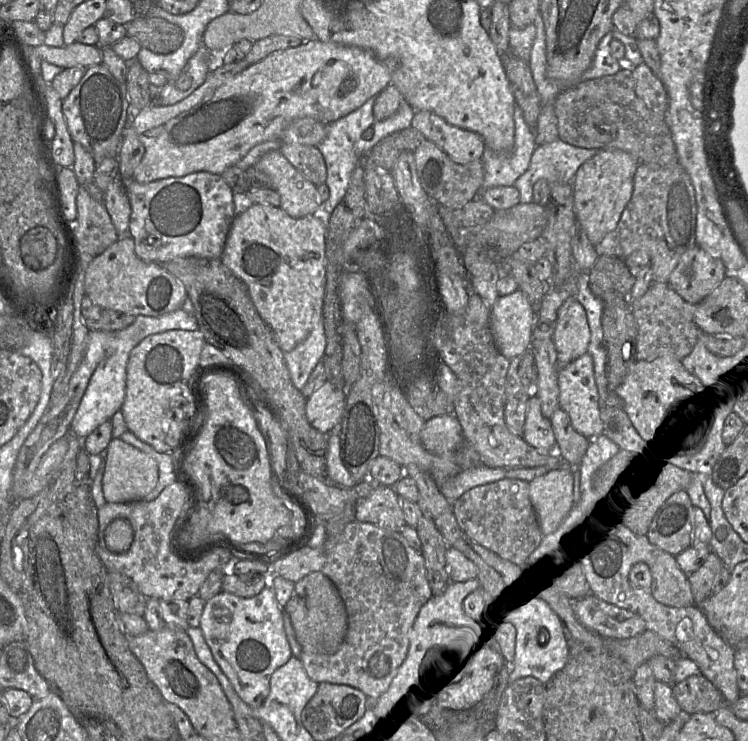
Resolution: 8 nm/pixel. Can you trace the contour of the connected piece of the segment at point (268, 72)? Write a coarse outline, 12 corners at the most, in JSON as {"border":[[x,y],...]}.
{"border":[[304,40],[129,115],[147,184],[221,173],[292,121],[391,84],[359,47]]}

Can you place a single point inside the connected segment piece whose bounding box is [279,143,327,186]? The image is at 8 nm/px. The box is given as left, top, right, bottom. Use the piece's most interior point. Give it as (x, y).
(308, 160)

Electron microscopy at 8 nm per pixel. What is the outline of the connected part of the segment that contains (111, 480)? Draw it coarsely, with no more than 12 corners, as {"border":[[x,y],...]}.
{"border":[[119,438],[102,476],[106,502],[141,501],[158,464]]}

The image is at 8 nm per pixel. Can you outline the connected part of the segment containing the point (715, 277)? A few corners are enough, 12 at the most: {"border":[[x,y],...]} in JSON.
{"border":[[695,245],[667,284],[697,305],[725,277],[723,263]]}

